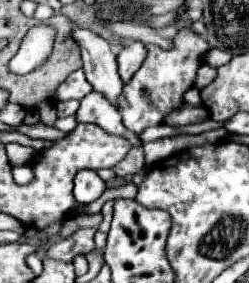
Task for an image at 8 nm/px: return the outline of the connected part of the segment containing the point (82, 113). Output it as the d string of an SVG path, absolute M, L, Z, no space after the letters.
M91 91L89 95L85 95L81 99L81 107L77 109L75 117L77 117L77 123L95 123L101 129L105 129L107 133L127 137L133 145L143 145L135 133L129 133L129 129L125 129L125 125L121 125L121 113L117 111L117 107L113 107L97 91Z

